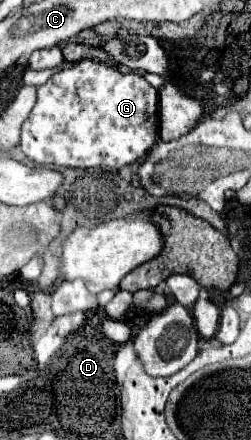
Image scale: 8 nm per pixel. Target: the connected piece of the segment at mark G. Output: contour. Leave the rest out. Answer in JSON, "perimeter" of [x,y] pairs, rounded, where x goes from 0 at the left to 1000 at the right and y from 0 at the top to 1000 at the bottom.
{"perimeter":[[[331,134],[275,157],[227,161],[147,202],[147,234],[92,280],[84,339],[155,375],[227,380],[418,380],[490,384],[570,361],[633,316],[633,211],[546,166],[482,166],[474,157]]]}

